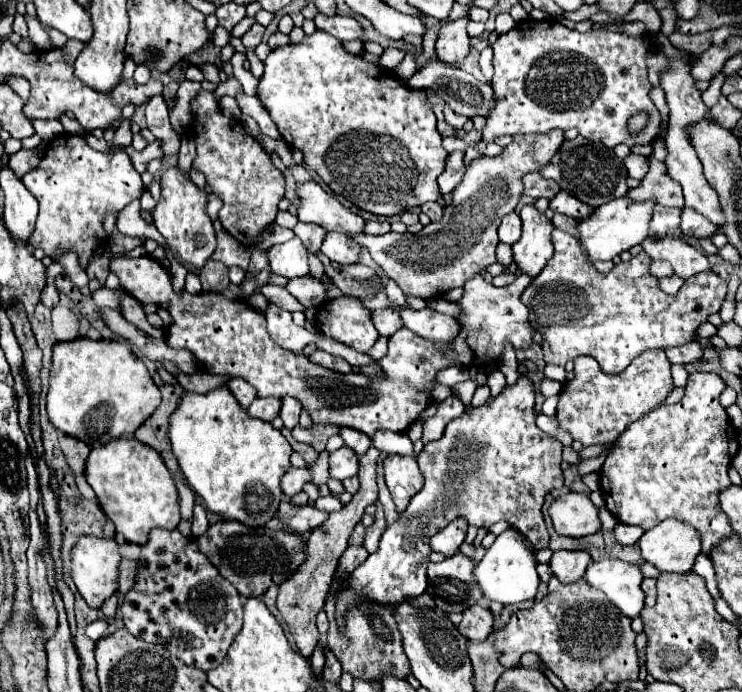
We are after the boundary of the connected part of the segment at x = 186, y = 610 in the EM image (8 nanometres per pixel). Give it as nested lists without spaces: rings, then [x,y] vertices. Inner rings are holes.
[[[153,529],[149,541],[141,547],[139,575],[135,587],[125,595],[121,605],[123,625],[139,639],[155,645],[163,645],[171,655],[181,659],[189,667],[201,671],[211,671],[219,667],[235,635],[243,625],[243,605],[239,601],[237,589],[221,577],[221,573],[209,563],[209,559],[199,551],[195,537],[185,537],[177,529]]]

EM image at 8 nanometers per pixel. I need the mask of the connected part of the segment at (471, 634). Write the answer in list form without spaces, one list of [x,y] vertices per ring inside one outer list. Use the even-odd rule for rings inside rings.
[[[483,605],[469,607],[467,611],[463,611],[459,631],[471,641],[485,641],[493,631],[493,613]]]

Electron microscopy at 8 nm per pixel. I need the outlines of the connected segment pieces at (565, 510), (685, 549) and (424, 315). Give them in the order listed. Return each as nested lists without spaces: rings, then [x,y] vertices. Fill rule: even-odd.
[[[569,491],[553,501],[549,507],[555,531],[567,537],[585,537],[601,529],[599,509],[593,505],[587,493]]]
[[[665,519],[661,525],[645,531],[637,543],[643,559],[659,571],[689,573],[701,553],[697,529],[679,519]]]
[[[429,307],[421,311],[413,311],[413,309],[397,309],[397,311],[401,313],[405,327],[409,327],[413,333],[417,333],[423,339],[429,339],[435,343],[437,341],[449,343],[459,333],[459,323],[453,317],[437,313]]]

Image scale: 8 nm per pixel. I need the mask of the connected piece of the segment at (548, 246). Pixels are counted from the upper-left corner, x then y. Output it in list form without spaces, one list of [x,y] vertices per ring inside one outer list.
[[[523,205],[519,217],[523,221],[523,235],[513,245],[513,261],[525,275],[533,279],[553,257],[553,223],[533,205]]]

